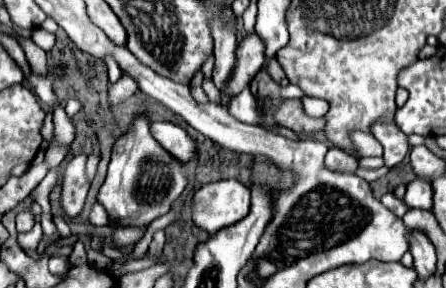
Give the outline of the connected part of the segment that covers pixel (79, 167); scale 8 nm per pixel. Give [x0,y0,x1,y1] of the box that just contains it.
[61,155,91,217]

